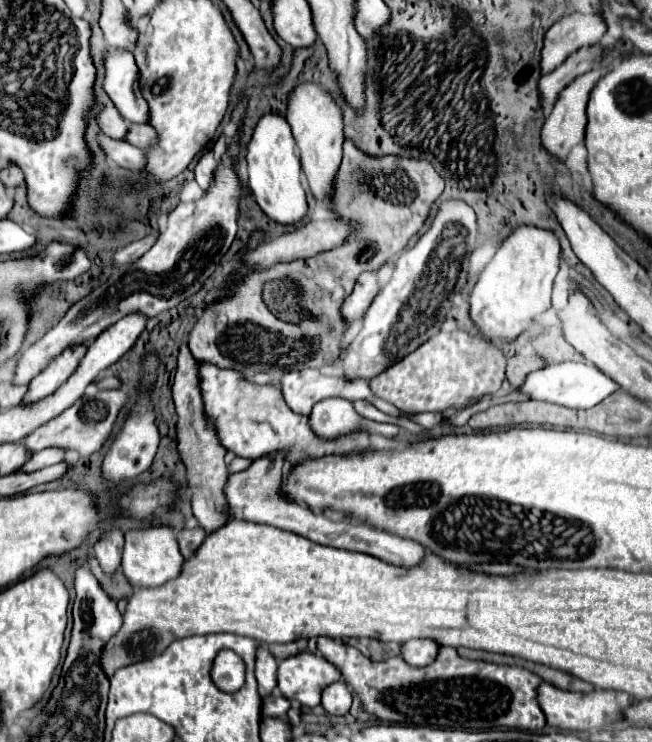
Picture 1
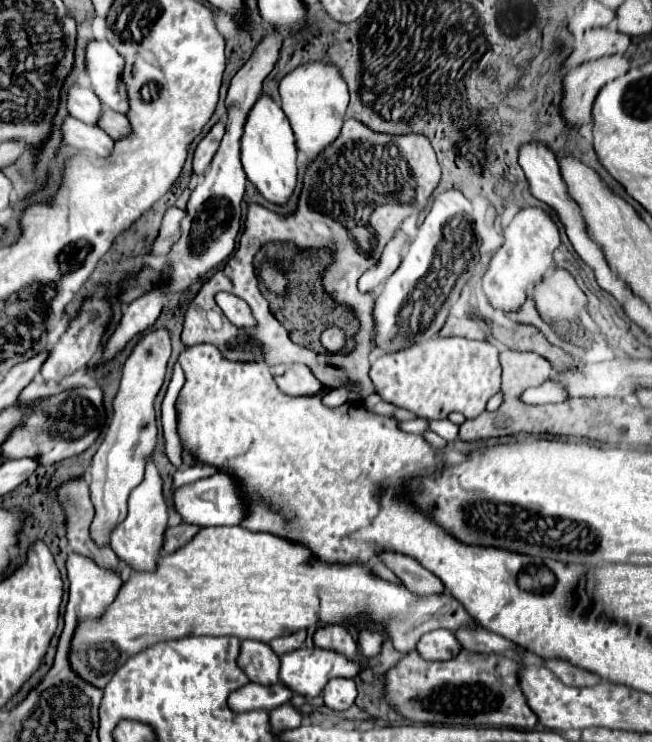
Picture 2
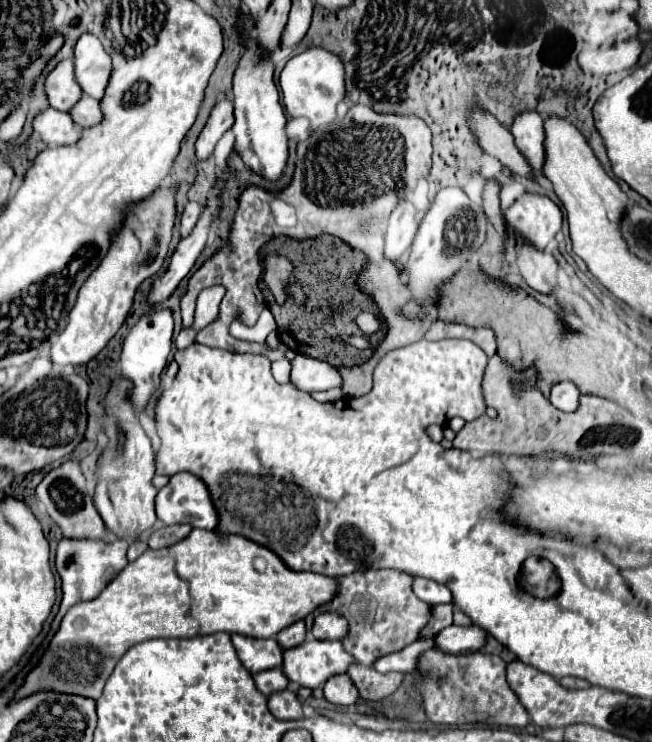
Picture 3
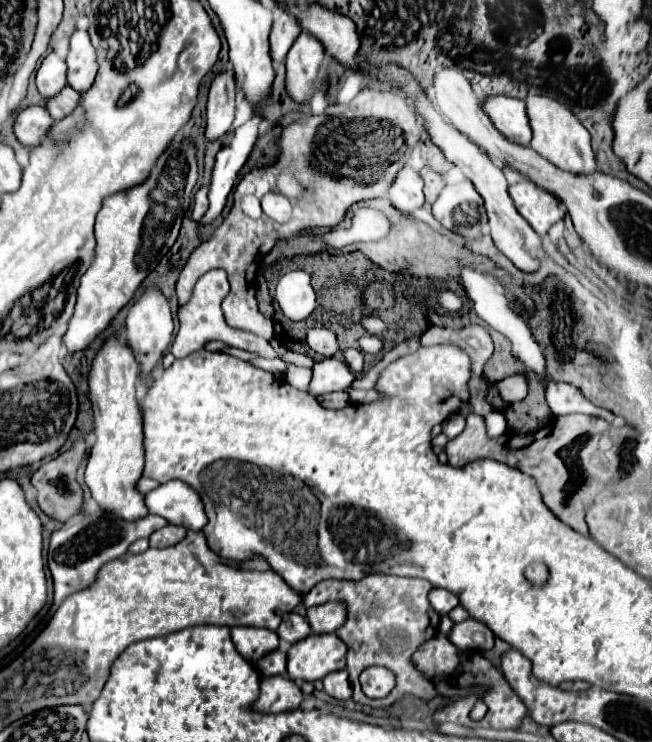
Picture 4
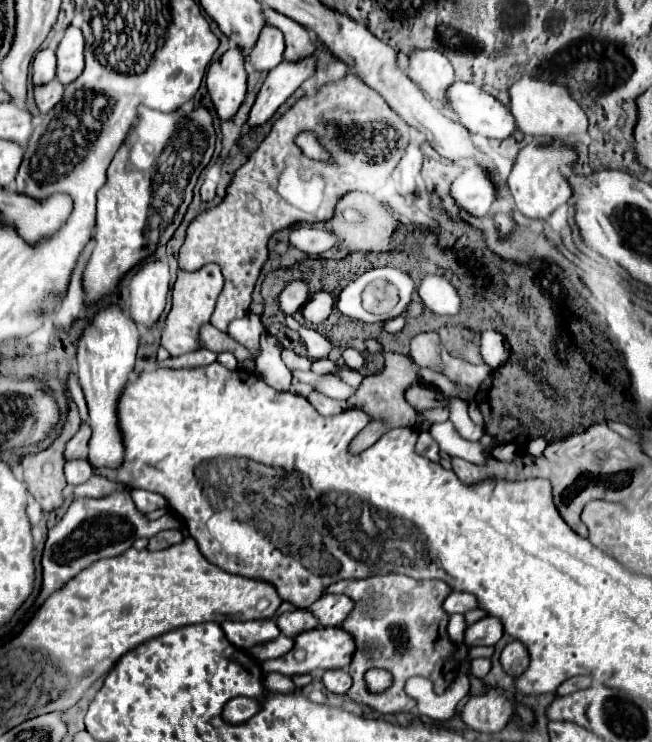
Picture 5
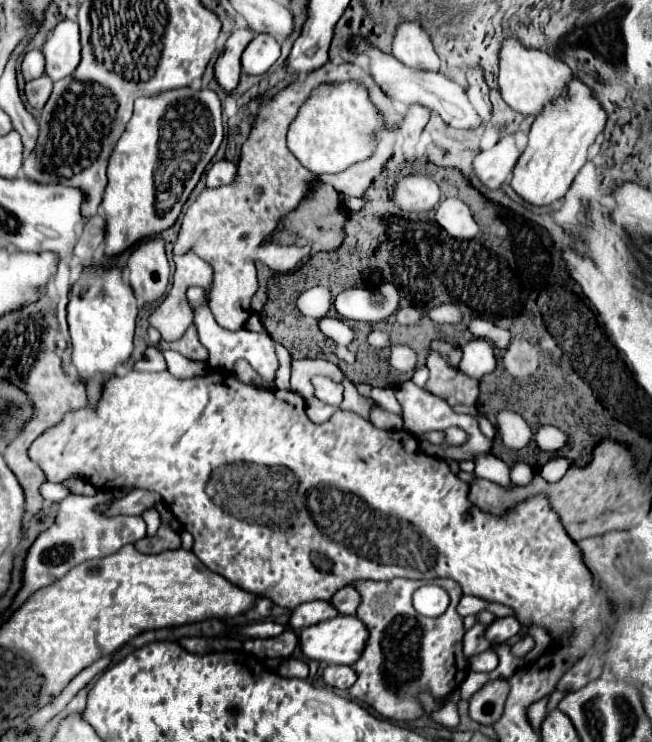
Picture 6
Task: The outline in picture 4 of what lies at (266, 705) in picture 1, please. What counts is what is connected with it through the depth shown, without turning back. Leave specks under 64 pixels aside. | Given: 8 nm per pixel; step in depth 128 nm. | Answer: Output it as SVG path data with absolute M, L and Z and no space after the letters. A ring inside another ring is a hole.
M276 650L276 652L266 654L264 658L260 658L256 662L256 670L260 672L262 678L286 674L286 654L282 650Z

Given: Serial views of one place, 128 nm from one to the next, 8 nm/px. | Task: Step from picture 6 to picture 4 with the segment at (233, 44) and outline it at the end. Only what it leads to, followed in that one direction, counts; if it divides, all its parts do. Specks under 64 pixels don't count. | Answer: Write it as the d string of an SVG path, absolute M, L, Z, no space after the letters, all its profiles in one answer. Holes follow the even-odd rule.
M222 72L214 78L208 96L208 122L204 136L208 142L220 140L234 122L234 100L236 100L236 82L234 72Z

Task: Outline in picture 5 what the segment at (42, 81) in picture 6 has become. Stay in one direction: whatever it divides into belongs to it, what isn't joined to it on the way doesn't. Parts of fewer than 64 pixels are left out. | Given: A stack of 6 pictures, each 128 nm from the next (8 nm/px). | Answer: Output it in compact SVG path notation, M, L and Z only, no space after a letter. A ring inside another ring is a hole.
M52 80L52 82L44 84L44 86L36 86L34 96L36 96L36 104L38 104L40 112L46 114L56 104L60 104L60 100L64 100L64 86L58 80Z

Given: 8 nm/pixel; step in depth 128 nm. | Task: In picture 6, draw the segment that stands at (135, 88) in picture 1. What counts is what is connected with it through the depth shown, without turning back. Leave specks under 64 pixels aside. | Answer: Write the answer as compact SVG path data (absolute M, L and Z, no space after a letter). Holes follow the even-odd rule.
M62 20L52 36L44 44L46 74L58 82L70 76L80 64L80 36L78 24L72 20Z

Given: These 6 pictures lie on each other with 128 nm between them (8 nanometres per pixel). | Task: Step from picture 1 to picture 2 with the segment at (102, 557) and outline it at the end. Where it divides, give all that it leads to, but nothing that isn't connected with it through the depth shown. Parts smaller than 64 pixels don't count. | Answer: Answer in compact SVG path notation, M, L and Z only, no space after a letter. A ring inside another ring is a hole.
M160 328L146 332L124 364L120 392L114 398L112 422L106 430L106 436L98 452L94 454L90 468L92 478L90 494L92 504L96 508L96 518L90 526L90 536L96 542L96 546L110 546L110 534L114 526L120 524L128 514L128 496L144 480L146 464L154 454L158 442L154 398L164 382L168 358L170 358L170 334L168 330Z

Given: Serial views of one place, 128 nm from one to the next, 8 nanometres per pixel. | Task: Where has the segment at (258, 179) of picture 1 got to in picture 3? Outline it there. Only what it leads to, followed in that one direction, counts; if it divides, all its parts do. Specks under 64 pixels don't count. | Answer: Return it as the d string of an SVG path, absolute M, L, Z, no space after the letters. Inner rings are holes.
M246 16L240 24L246 36L246 46L248 52L240 58L238 70L234 74L234 150L238 152L240 160L244 162L246 168L256 172L258 176L278 182L288 166L288 134L286 134L286 114L278 102L278 90L274 86L272 74L274 74L274 64L272 60L260 60L260 50L254 44L254 18Z

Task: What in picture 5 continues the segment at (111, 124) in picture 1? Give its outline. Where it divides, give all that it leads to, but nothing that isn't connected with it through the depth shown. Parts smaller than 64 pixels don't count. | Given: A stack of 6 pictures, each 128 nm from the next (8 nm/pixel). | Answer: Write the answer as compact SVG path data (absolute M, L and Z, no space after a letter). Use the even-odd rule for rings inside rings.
M44 48L34 56L32 62L34 70L34 86L48 84L52 78L56 78L56 50L54 48Z

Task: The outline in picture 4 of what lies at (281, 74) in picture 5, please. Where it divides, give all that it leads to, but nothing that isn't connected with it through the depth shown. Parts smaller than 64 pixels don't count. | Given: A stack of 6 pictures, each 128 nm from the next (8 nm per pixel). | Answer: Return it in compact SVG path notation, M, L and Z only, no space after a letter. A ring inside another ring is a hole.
M252 116L246 124L242 124L236 130L230 130L222 138L222 148L216 154L214 162L214 172L212 172L212 182L208 190L208 200L210 206L206 214L200 218L200 226L210 226L224 210L226 198L234 186L234 180L248 160L248 154L256 142L258 136L258 124L262 122L262 116Z

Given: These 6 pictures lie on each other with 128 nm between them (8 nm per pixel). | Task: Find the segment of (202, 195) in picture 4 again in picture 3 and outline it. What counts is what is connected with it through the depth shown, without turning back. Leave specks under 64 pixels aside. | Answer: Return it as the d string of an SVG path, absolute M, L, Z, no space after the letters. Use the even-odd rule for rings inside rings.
M188 202L184 206L184 212L182 212L182 226L180 226L180 236L188 236L194 228L194 224L197 223L200 216L200 206L196 202Z

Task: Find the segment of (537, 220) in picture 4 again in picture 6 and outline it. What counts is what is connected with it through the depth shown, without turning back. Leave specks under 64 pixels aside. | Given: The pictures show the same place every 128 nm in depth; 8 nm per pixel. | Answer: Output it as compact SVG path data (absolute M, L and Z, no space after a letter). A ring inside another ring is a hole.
M576 78L568 86L568 96L552 102L544 112L534 120L528 132L526 150L520 154L510 186L512 190L532 206L550 206L560 200L580 168L586 162L588 148L602 132L606 122L606 112L594 100L590 88L580 84Z

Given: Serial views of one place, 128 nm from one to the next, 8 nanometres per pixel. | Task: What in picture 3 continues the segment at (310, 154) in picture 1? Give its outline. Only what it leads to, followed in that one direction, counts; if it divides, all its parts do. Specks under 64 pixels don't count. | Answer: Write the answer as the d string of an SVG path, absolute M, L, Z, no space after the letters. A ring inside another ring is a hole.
M308 48L306 52L290 58L290 62L284 66L280 74L280 88L288 116L308 118L310 132L316 132L316 128L326 128L328 124L332 124L332 120L338 118L336 106L346 96L344 64L338 60L336 54L324 48Z

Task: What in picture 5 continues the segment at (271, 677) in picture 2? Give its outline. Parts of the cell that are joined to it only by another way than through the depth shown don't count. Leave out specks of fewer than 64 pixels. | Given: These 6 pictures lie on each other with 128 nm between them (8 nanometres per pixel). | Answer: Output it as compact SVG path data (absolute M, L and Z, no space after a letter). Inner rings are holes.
M260 620L260 622L224 622L224 634L228 640L238 648L252 648L258 644L266 644L280 636L274 620Z

